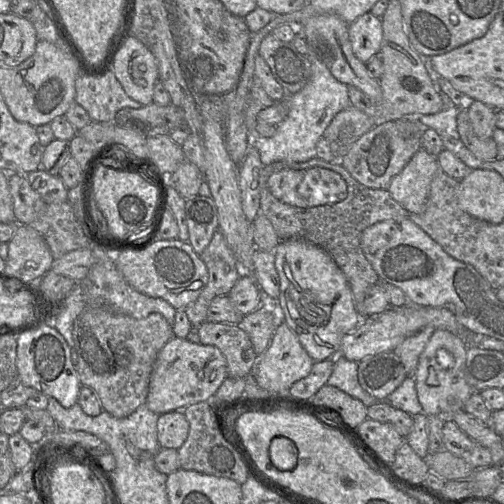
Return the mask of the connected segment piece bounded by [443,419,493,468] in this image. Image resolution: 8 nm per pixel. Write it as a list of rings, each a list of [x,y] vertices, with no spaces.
[[[446,419],[444,423],[443,442],[446,450],[464,459],[474,468],[493,465],[490,450],[470,438],[452,419]]]

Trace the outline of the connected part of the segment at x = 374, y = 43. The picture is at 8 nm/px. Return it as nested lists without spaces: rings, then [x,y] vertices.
[[[370,12],[349,24],[349,39],[355,56],[367,64],[382,47],[383,27],[381,18]]]

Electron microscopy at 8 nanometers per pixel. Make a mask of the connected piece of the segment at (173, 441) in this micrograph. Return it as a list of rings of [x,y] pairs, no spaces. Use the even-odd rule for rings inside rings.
[[[171,411],[159,415],[156,428],[159,447],[178,450],[187,439],[189,423],[183,411]]]

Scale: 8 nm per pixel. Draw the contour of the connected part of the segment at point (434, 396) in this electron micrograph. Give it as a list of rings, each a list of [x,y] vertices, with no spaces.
[[[436,329],[433,335],[430,337],[425,349],[423,350],[423,352],[419,357],[418,365],[414,374],[408,375],[408,376],[413,376],[413,378],[415,379],[418,400],[423,408],[423,413],[426,414],[427,416],[438,416],[443,418],[449,418],[457,411],[464,410],[466,401],[475,392],[475,390],[468,384],[468,382],[465,379],[465,363],[466,363],[466,353],[467,353],[468,346],[469,345],[461,337],[444,329]]]

